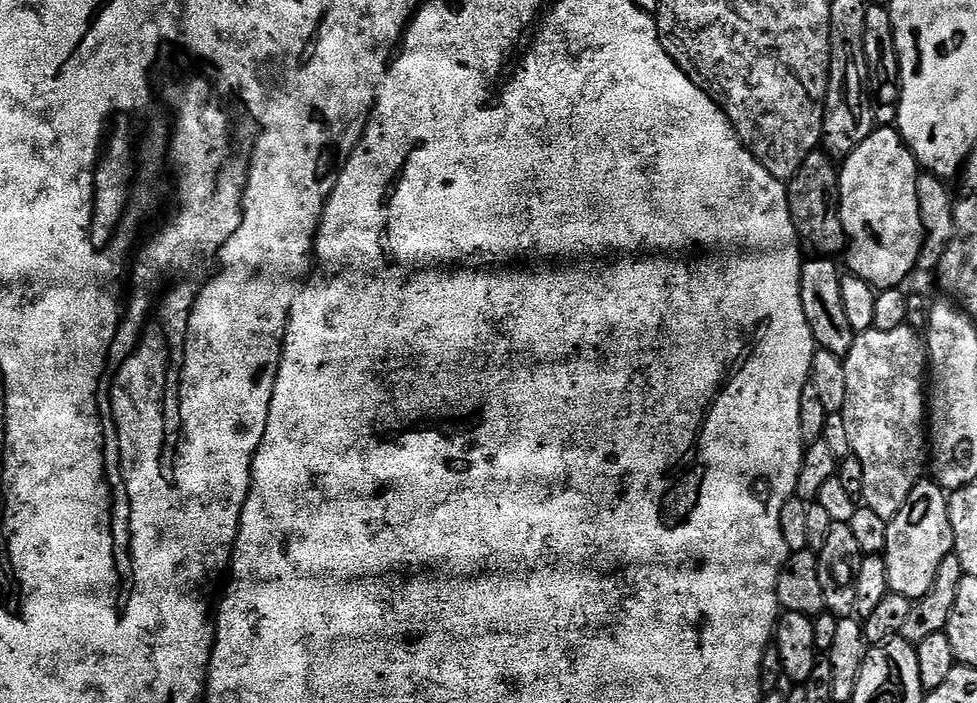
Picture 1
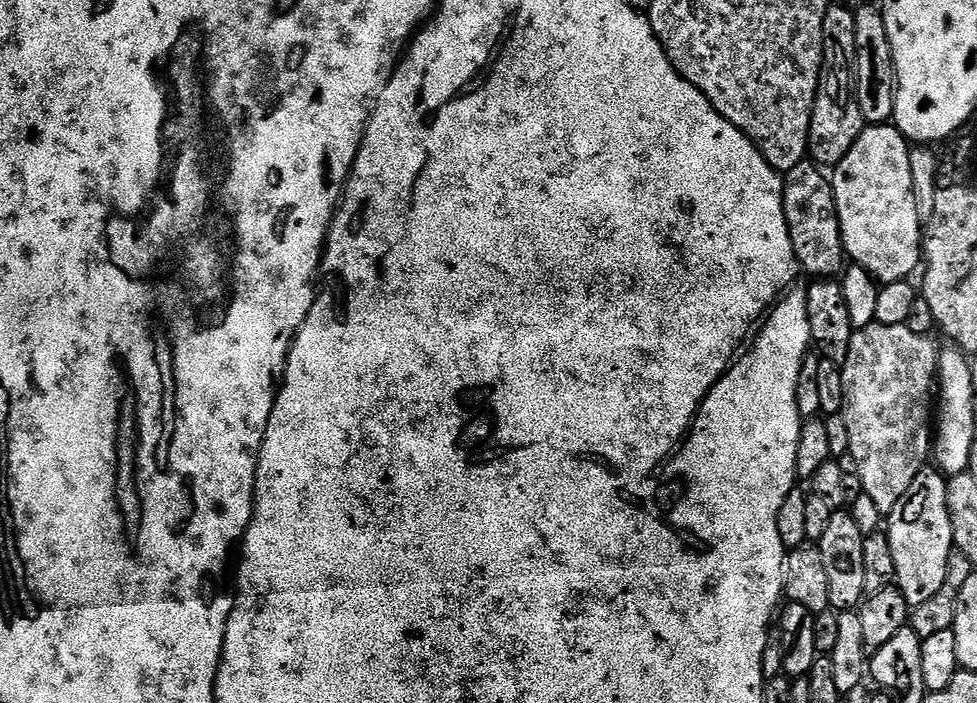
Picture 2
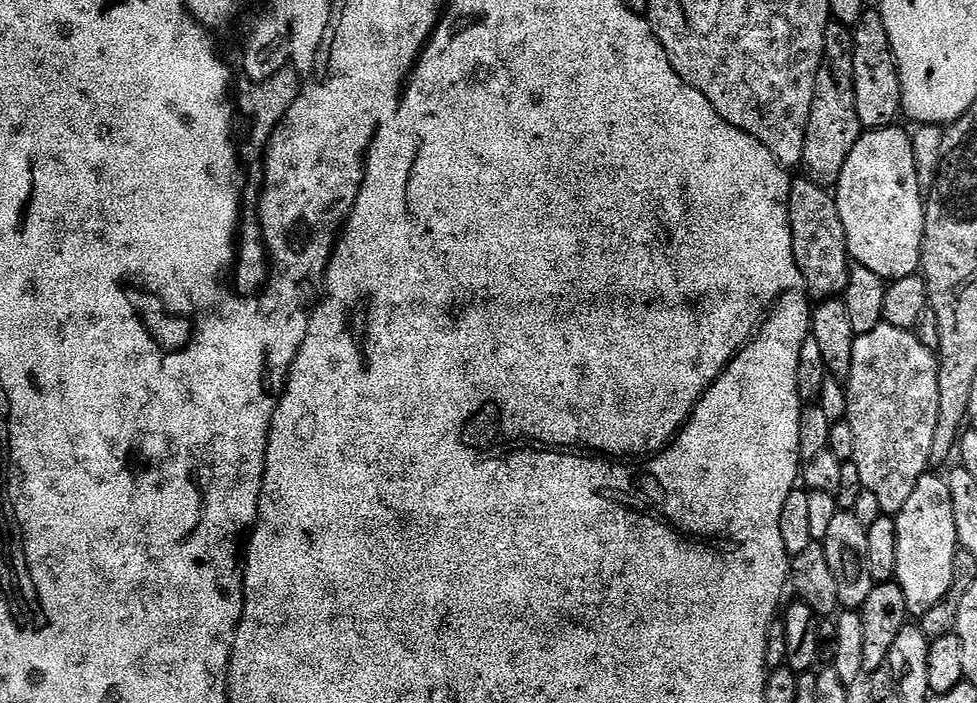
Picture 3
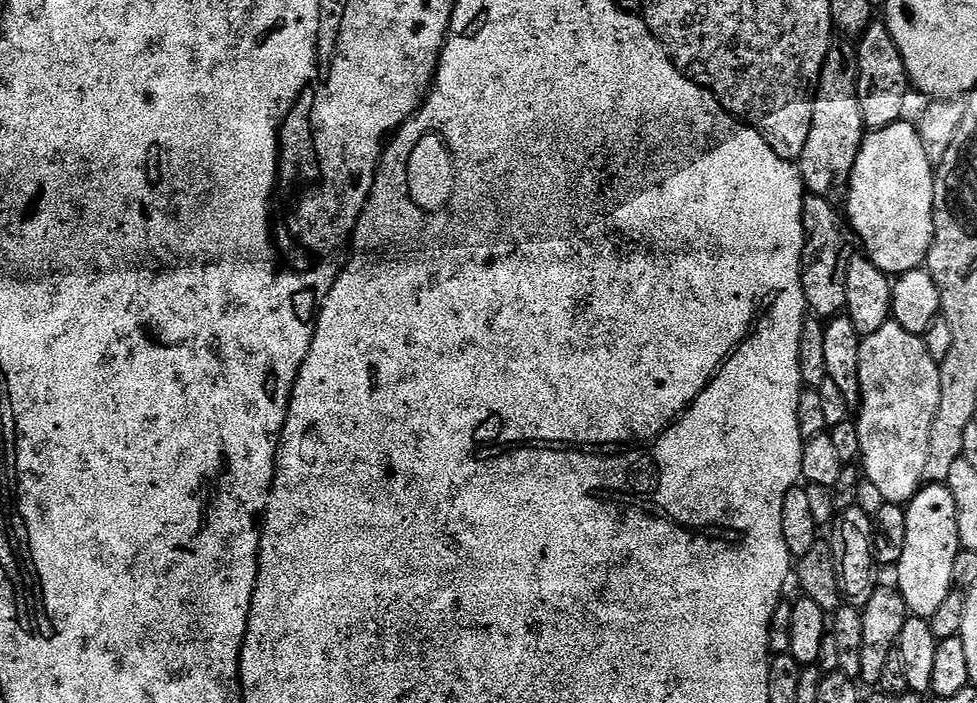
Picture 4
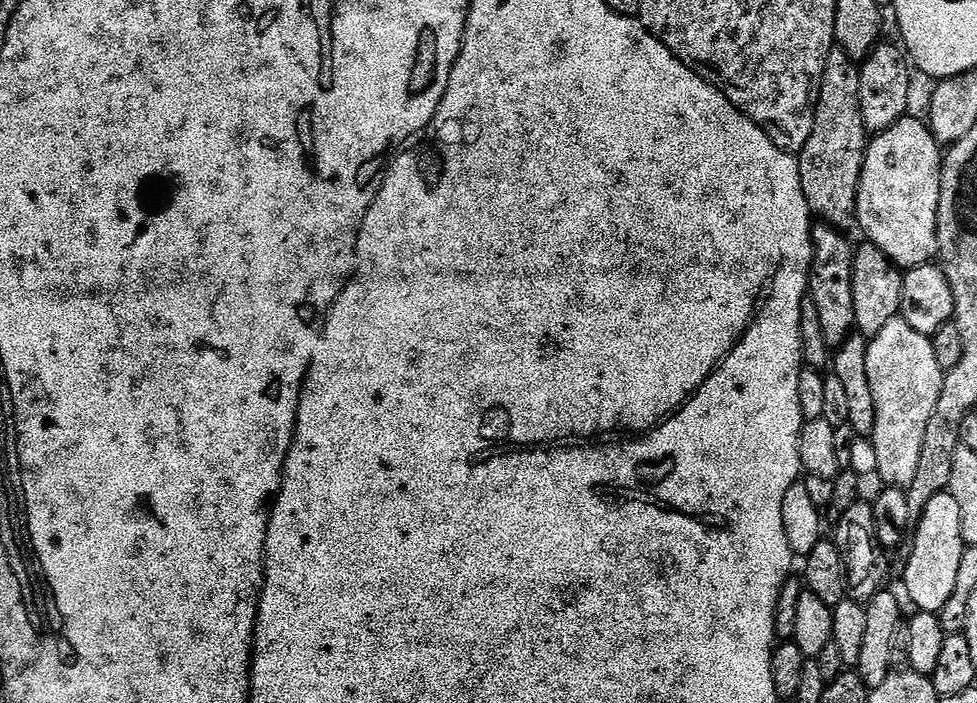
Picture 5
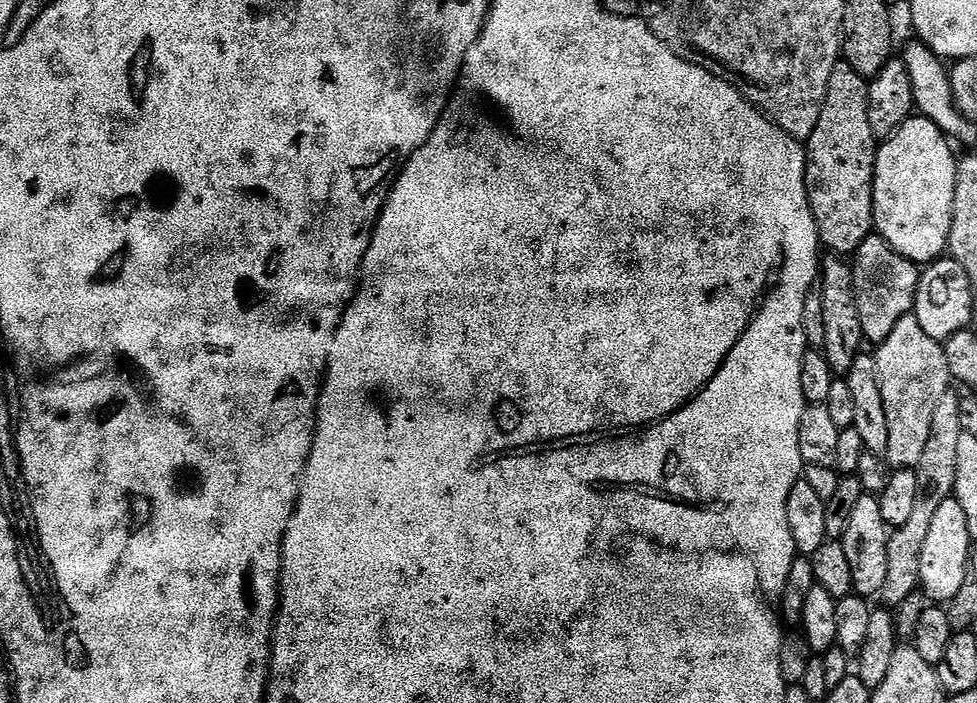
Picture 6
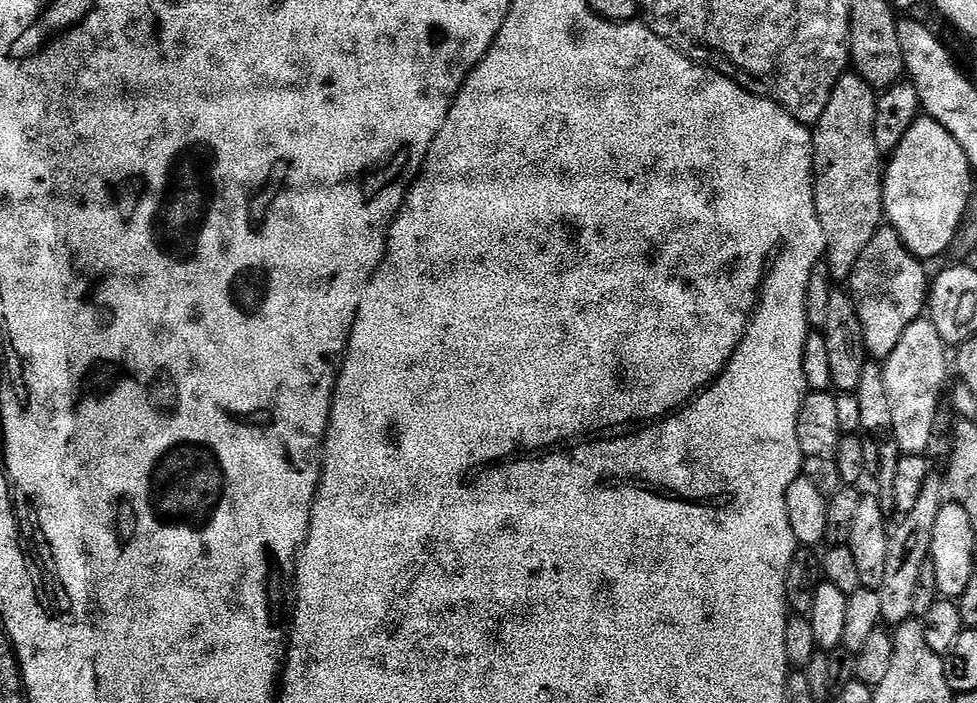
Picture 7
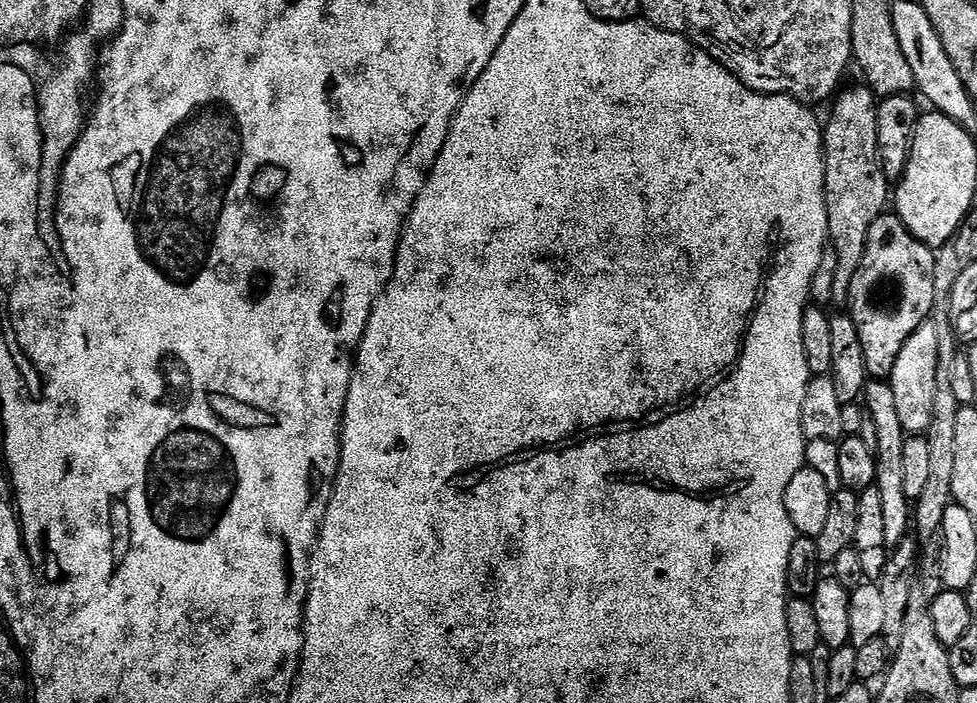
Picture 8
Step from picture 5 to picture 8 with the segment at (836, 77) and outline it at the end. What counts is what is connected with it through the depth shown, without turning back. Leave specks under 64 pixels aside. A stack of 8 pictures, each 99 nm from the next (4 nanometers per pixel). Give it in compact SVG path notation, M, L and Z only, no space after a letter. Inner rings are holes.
M867 86L845 87L835 97L828 116L828 125L823 125L824 134L824 197L828 215L828 234L831 243L836 244L836 273L834 274L833 303L845 305L848 287L862 262L868 231L879 216L885 215L890 204L890 182L880 168L880 158L876 155L877 97Z

